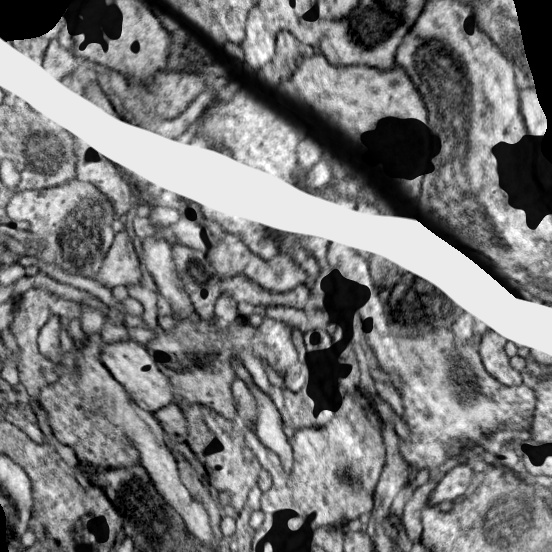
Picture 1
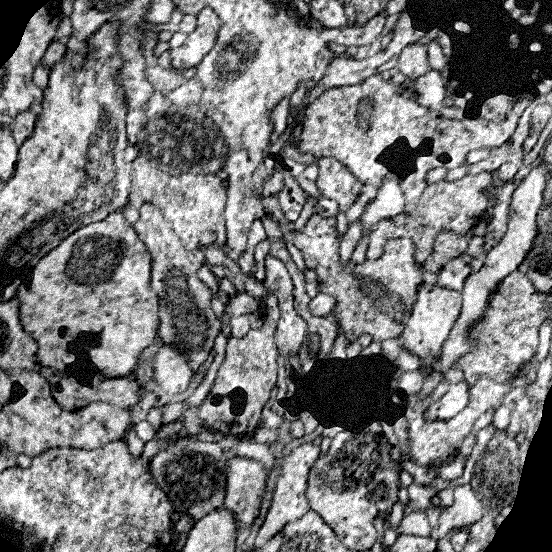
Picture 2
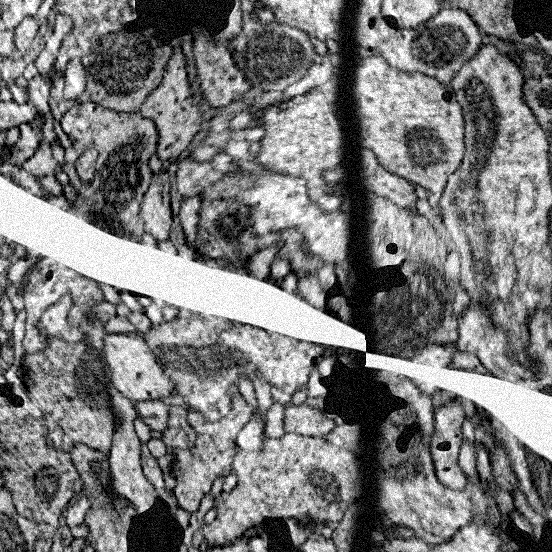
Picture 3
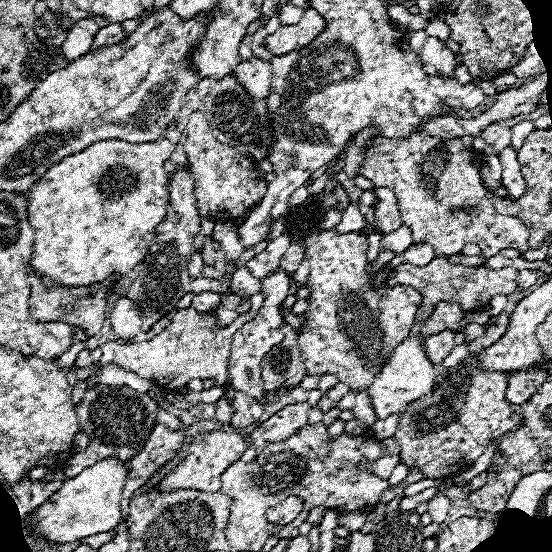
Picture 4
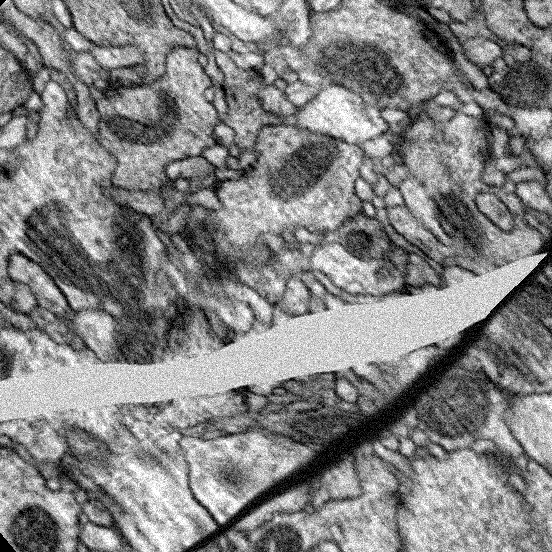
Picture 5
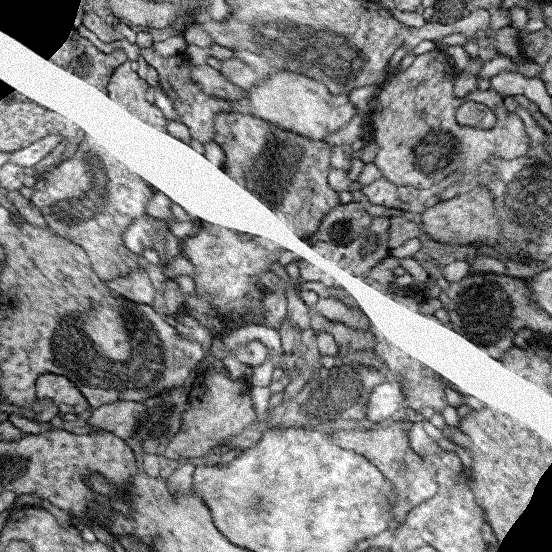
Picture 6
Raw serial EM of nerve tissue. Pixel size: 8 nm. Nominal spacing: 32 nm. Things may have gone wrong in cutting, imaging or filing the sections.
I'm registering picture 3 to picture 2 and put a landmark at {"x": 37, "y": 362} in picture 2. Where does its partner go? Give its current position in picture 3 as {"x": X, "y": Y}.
{"x": 381, "y": 56}

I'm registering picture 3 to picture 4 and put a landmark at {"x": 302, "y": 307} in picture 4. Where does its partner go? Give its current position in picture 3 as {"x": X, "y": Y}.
{"x": 278, "y": 270}

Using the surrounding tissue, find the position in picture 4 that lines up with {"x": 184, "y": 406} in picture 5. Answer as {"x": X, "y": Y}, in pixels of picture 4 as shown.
{"x": 211, "y": 153}

